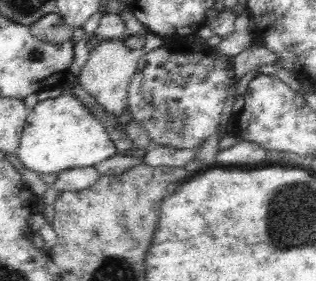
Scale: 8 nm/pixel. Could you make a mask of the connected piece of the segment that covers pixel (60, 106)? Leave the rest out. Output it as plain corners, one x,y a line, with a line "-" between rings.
64,92
59,97
39,101
29,110
22,137
18,143
18,159
35,173
58,173
73,167
90,167
117,154
106,127
78,98

